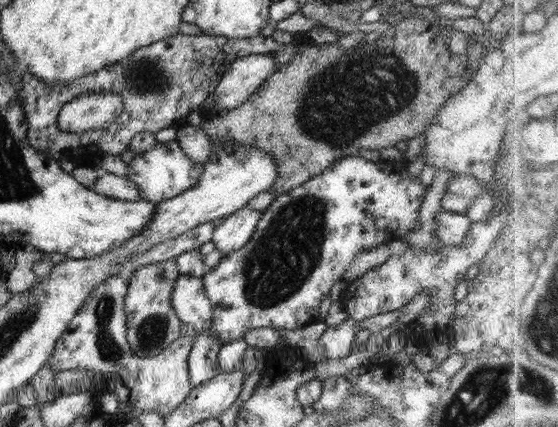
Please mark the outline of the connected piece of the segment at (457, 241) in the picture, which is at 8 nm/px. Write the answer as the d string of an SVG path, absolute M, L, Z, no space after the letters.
M442 210L436 216L435 236L446 246L461 245L469 235L472 220L465 214Z

